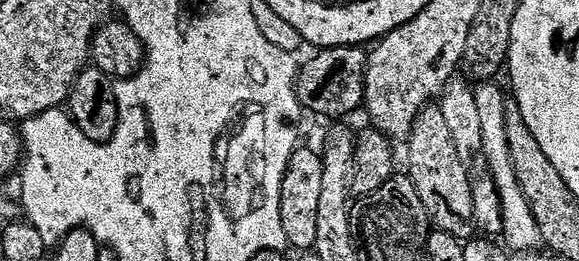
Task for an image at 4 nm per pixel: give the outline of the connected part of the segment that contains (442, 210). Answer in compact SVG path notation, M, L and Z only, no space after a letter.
M438 108L423 110L416 117L406 145L408 145L408 166L412 169L410 171L412 183L416 186L418 196L422 196L422 204L426 208L429 219L434 223L435 229L444 230L450 236L461 240L471 239L475 227L474 200L472 199L474 182L472 178L468 179L469 167L464 166L459 159L454 139L450 136L449 125L445 123L445 117Z

